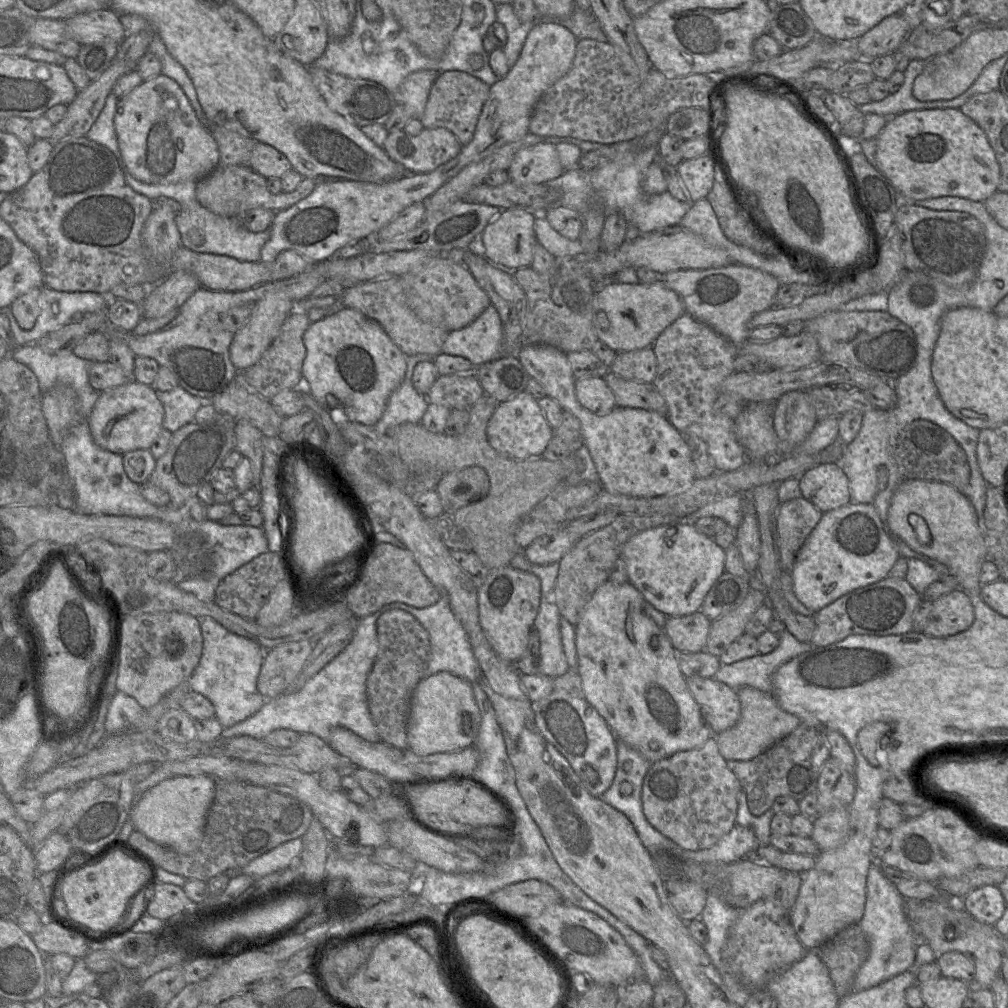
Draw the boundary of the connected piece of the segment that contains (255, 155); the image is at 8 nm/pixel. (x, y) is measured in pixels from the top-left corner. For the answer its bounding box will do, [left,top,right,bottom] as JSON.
[248,142,292,179]

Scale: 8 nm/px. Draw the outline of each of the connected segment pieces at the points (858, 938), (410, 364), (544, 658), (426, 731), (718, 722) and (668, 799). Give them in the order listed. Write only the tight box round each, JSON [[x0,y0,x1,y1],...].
[[808,923,869,999],[375,354,434,433],[510,551,569,678],[408,672,480,756],[686,677,741,735],[641,736,741,850]]

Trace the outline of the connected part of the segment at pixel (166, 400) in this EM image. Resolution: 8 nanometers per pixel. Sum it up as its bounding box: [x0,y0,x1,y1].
[158,386,205,433]

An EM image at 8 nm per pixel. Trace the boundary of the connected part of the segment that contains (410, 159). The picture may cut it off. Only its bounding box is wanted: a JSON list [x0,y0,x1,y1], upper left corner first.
[382,128,462,173]

